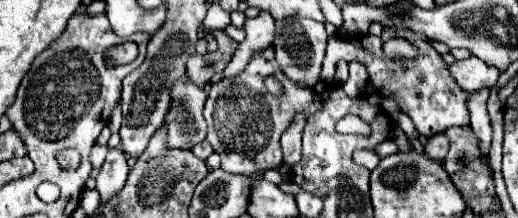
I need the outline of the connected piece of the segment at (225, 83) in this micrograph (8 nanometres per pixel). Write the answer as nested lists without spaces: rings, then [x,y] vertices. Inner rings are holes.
[[[273,47],[253,55],[247,69],[237,77],[223,79],[213,83],[207,103],[205,103],[205,121],[207,121],[207,141],[213,151],[221,155],[221,169],[227,173],[253,175],[259,171],[279,169],[283,163],[283,153],[279,145],[281,133],[295,121],[297,115],[309,117],[321,111],[321,97],[305,85],[293,83],[277,65]],[[267,75],[277,77],[285,87],[285,99],[273,99],[263,89],[263,79]]]

